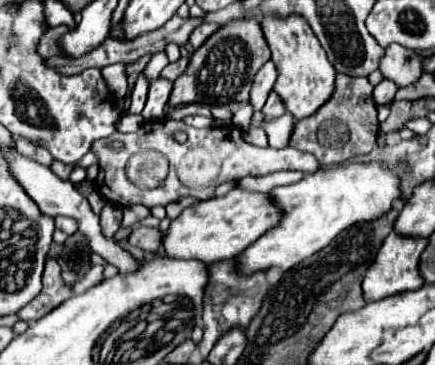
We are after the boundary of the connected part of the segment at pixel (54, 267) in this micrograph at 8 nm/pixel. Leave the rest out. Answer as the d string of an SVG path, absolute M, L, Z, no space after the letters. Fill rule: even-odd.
M47 257L45 271L43 271L43 289L37 299L27 303L17 315L29 323L41 319L55 307L59 307L63 301L71 297L71 289L61 279L61 267L57 265L55 257Z

